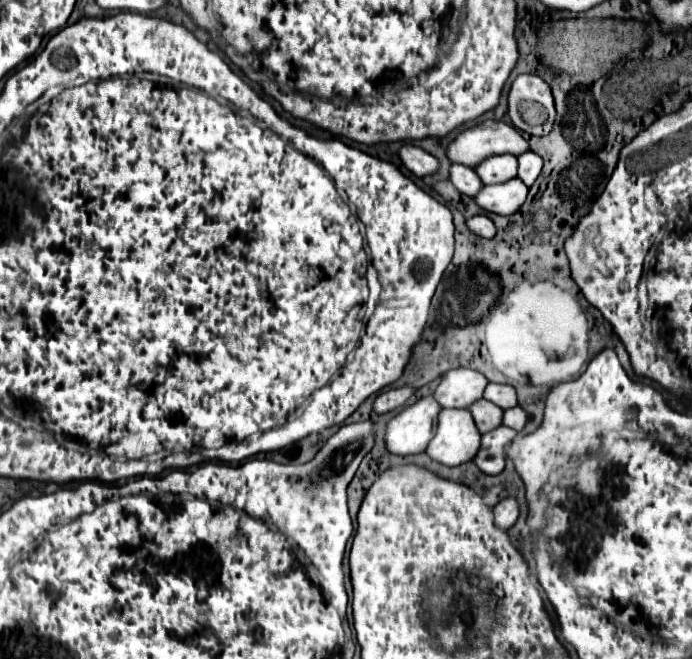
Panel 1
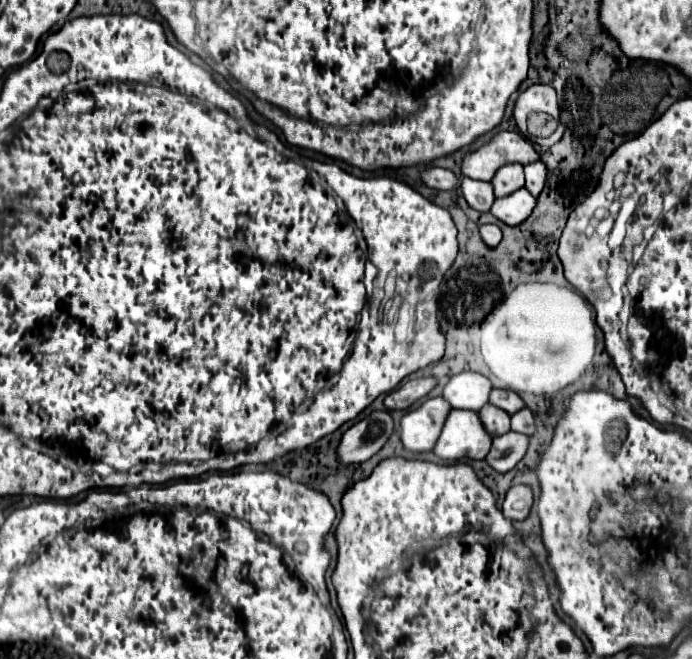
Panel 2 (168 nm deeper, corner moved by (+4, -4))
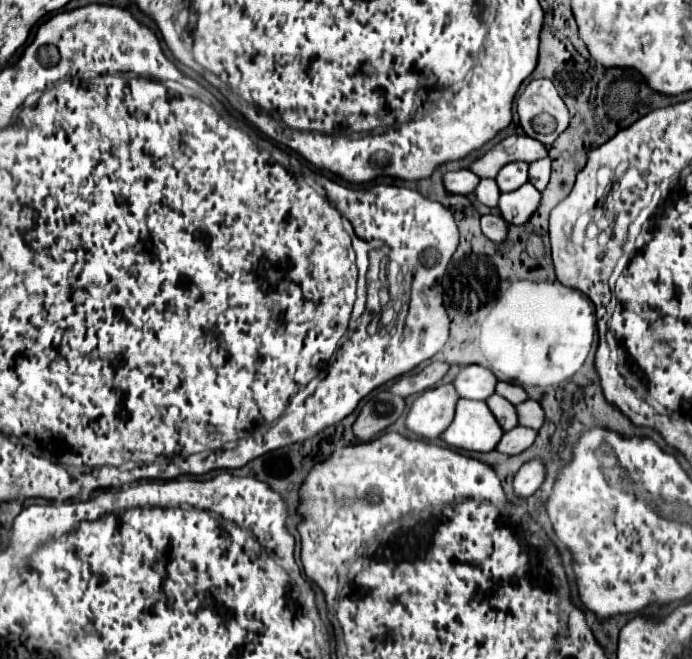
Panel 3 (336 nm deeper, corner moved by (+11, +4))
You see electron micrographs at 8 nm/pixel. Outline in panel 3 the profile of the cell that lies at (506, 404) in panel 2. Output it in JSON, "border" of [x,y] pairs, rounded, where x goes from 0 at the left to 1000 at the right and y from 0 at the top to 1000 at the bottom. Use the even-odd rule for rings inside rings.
{"border":[[[718,581],[718,596],[724,602],[730,602],[733,608],[744,612],[744,615],[750,615],[750,612],[756,612],[756,608],[764,605],[762,596],[759,596],[759,590],[750,587],[750,584],[741,584],[741,581]]]}

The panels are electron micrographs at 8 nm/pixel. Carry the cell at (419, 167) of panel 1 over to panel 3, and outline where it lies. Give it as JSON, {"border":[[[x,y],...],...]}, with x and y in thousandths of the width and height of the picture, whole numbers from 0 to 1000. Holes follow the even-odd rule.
{"border":[[[678,256],[652,259],[652,263],[643,263],[643,269],[640,269],[643,287],[652,293],[663,293],[663,296],[681,296],[689,287],[692,275],[695,272],[689,266],[684,266],[684,259],[678,259]]]}

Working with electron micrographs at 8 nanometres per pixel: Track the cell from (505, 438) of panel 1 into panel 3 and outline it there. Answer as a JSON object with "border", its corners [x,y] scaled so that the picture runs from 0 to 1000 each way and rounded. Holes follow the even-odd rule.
{"border":[[[750,645],[750,648],[738,651],[738,654],[730,654],[727,666],[718,675],[718,684],[733,687],[733,690],[747,690],[747,687],[759,684],[762,678],[767,678],[770,669],[773,669],[773,663],[776,663],[773,651]]]}

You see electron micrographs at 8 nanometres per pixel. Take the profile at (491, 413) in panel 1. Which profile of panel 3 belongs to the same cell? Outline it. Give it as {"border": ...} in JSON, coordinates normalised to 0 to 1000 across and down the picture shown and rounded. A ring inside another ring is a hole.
{"border":[[[710,599],[707,605],[704,605],[704,615],[707,615],[707,621],[712,624],[712,630],[718,633],[718,639],[724,642],[724,648],[730,651],[730,654],[736,654],[736,651],[741,651],[741,648],[747,648],[747,621],[744,621],[744,615],[741,612],[736,612],[733,605],[727,605],[724,599]]]}

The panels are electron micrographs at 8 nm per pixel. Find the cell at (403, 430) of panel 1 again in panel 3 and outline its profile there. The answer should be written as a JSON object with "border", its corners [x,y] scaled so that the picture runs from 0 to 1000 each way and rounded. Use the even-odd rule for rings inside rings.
{"border":[[[652,581],[617,590],[591,621],[588,651],[614,666],[632,666],[652,645],[660,608],[663,599]]]}

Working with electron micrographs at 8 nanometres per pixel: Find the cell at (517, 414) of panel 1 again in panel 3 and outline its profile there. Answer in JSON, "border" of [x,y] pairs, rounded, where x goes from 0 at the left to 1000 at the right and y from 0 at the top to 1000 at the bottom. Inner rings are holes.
{"border":[[[762,605],[759,612],[747,615],[747,627],[750,627],[750,645],[759,645],[767,651],[779,651],[788,639],[785,618],[770,605]]]}

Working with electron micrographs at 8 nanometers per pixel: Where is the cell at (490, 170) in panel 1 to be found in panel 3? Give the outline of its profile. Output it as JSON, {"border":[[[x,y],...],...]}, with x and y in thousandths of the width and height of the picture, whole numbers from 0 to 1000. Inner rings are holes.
{"border":[[[753,244],[736,247],[721,259],[715,275],[718,275],[718,281],[724,284],[727,293],[736,293],[736,290],[744,290],[744,287],[750,287],[753,281],[759,281],[764,275],[762,259],[764,259],[762,247],[753,247]]]}

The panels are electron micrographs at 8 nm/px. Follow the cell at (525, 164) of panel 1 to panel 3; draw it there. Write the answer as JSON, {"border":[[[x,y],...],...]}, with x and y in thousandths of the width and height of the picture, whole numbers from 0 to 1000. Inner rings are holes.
{"border":[[[788,238],[788,241],[779,241],[776,247],[764,250],[764,275],[779,287],[779,290],[788,290],[790,278],[793,278],[793,266],[796,266],[796,244]]]}

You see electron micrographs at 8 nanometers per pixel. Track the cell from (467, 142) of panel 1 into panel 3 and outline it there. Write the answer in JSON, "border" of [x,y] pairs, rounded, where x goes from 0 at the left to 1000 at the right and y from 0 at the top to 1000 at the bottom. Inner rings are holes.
{"border":[[[741,205],[715,220],[710,229],[704,229],[695,241],[681,247],[681,259],[692,269],[715,272],[718,263],[741,244],[759,244],[770,247],[776,241],[790,238],[790,226],[785,217],[762,208],[762,205]]]}

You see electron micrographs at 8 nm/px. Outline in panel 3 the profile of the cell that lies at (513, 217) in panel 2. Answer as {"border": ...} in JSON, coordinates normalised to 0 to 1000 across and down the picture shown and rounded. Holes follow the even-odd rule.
{"border":[[[759,278],[747,290],[724,296],[721,320],[733,338],[753,341],[767,332],[767,326],[776,320],[779,308],[782,308],[782,293],[767,278]]]}

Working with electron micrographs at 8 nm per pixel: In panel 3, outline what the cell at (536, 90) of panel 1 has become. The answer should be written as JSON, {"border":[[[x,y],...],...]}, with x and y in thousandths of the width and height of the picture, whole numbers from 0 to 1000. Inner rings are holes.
{"border":[[[793,120],[767,123],[762,129],[762,135],[756,138],[756,144],[747,150],[747,168],[750,168],[750,181],[753,181],[756,199],[764,208],[770,208],[770,211],[776,211],[776,214],[782,214],[788,220],[799,217],[822,190],[822,168],[816,162],[814,150],[808,147],[802,129]],[[779,171],[793,171],[793,175],[802,178],[805,196],[796,205],[779,205],[779,202],[770,199],[767,184]]]}

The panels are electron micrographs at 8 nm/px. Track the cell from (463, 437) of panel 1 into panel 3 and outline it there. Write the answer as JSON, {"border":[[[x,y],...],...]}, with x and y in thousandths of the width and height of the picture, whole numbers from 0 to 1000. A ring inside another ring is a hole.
{"border":[[[663,605],[658,636],[637,666],[660,681],[704,687],[718,678],[727,657],[701,608]]]}

